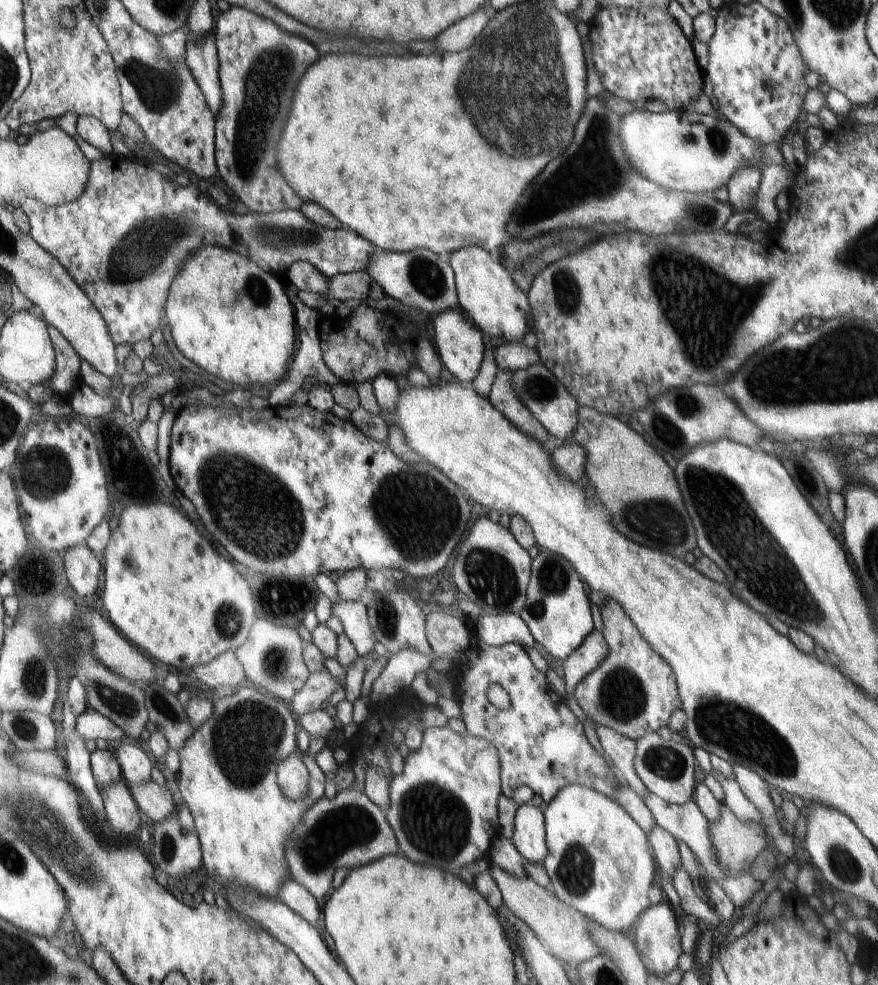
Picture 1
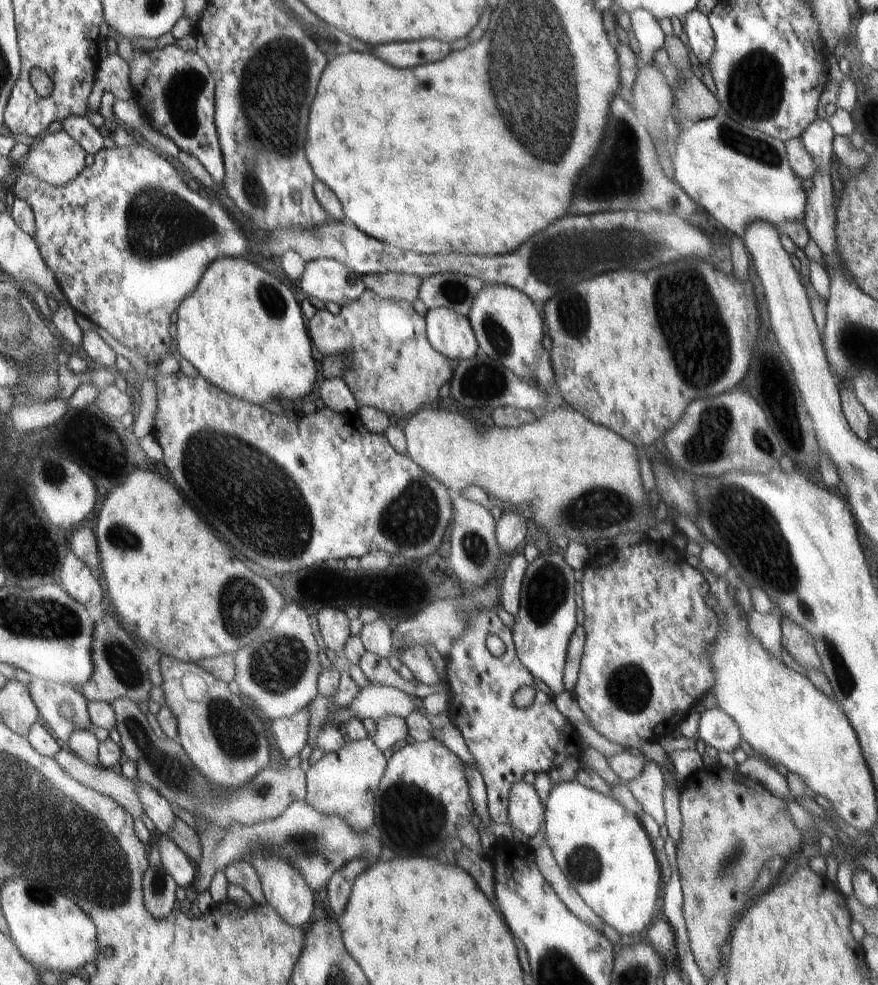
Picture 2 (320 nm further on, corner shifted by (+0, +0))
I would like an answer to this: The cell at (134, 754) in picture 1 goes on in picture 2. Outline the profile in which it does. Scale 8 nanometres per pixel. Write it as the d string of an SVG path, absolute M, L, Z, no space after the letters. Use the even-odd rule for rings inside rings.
M145 783L139 785L139 799L154 826L163 835L167 835L174 828L175 819L177 818L172 812L171 804Z

